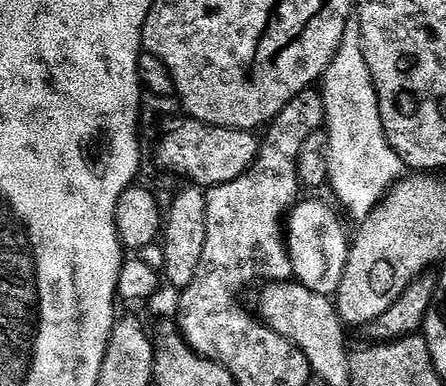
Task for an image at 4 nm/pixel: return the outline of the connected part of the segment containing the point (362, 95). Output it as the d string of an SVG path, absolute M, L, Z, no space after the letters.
M350 20L346 24L342 44L322 79L322 97L326 134L328 130L327 185L332 186L337 200L344 205L345 215L363 220L372 215L385 194L405 177L406 164L388 143L388 133L380 119L380 105L366 64L359 21Z

